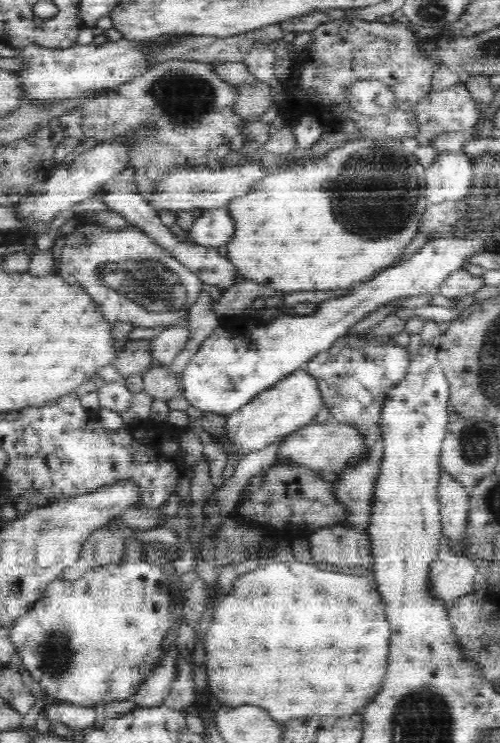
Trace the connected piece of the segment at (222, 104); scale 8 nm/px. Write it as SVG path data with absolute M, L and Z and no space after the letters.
M172 59L156 62L144 74L107 94L80 99L76 108L60 114L58 120L66 138L71 137L83 141L87 137L93 136L99 142L110 140L112 136L122 134L122 132L138 126L142 120L155 122L159 126L157 137L142 139L134 146L129 162L129 166L137 174L144 174L144 176L154 180L156 176L160 176L162 172L172 170L172 168L203 166L204 161L201 159L204 159L204 154L210 150L215 150L220 144L228 143L236 134L241 133L242 121L232 111L234 98L236 98L234 87L220 79L210 69L208 63Z

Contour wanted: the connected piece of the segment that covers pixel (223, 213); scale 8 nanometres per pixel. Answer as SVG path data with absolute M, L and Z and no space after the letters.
M229 205L205 209L192 230L194 244L218 248L227 246L236 236L236 222L230 216Z

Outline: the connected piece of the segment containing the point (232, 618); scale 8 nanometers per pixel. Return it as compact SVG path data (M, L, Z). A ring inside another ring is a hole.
M267 561L259 563L256 572L236 579L234 592L214 612L206 640L207 680L212 694L222 705L233 708L244 704L262 706L282 723L312 716L361 715L366 700L373 700L380 690L389 657L391 628L377 583L366 576L320 569L313 561L270 566Z

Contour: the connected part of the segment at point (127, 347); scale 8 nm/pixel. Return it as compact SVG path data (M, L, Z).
M153 338L149 340L128 340L124 342L122 354L118 360L114 360L113 366L124 377L134 375L151 368L154 359L152 348Z

